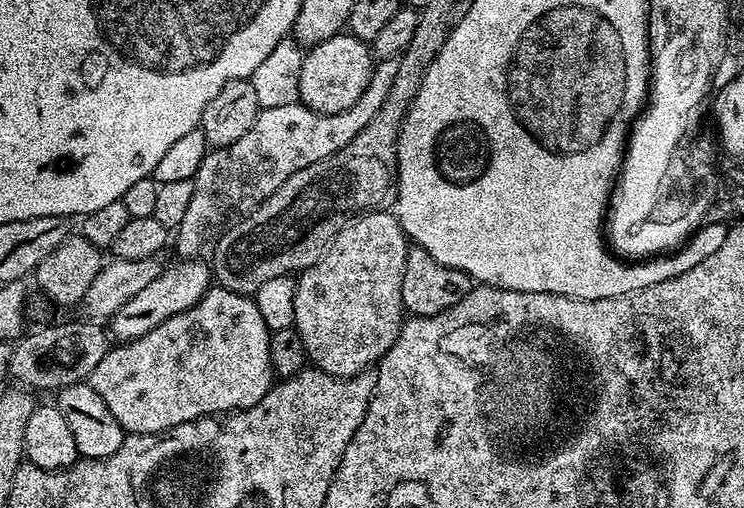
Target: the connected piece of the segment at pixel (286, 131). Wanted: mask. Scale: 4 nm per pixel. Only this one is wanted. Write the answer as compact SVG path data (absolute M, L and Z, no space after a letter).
M395 59L379 61L373 67L370 82L366 82L366 90L362 90L358 102L354 102L354 106L350 106L350 110L342 110L338 114L321 116L299 102L286 106L261 108L254 126L250 126L250 130L246 130L246 134L242 134L242 138L238 138L238 142L225 148L212 148L204 157L202 166L198 166L195 176L191 179L194 194L190 197L190 206L186 210L186 215L182 217L182 222L174 230L174 248L176 244L177 254L188 256L180 258L196 258L192 256L198 255L203 250L204 243L207 242L208 235L212 232L212 224L225 223L224 225L227 225L233 218L251 212L263 200L270 198L270 194L274 194L274 190L278 190L278 186L282 186L282 182L286 182L286 178L298 174L298 170L306 170L306 166L314 166L314 162L322 162L322 158L330 158L330 154L334 154L338 150L342 150L342 146L354 142L354 138L358 138L358 134L362 134L362 130L366 126L370 126L370 122L374 118L374 114L378 114L382 102L386 102L386 94L390 94L390 86L394 83L395 73Z

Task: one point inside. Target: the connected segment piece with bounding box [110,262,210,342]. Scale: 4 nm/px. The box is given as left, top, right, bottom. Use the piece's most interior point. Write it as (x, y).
(178, 288)

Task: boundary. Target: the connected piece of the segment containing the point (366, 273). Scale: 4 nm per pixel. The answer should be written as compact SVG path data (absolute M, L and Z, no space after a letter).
M377 210L374 212L366 212L353 220L351 224L347 224L344 229L337 234L332 240L332 245L325 252L324 257L320 259L314 266L310 266L305 272L299 273L296 280L296 293L294 294L294 318L292 319L294 327L298 330L298 334L302 338L302 342L306 346L306 354L309 361L315 367L320 368L326 374L347 378L357 376L359 372L367 372L373 366L379 365L382 357L390 350L390 346L396 344L396 339L400 333L400 327L404 325L406 313L404 303L402 302L402 278L406 270L406 258L408 257L408 249L410 241L405 236L402 226L395 215L388 210Z

